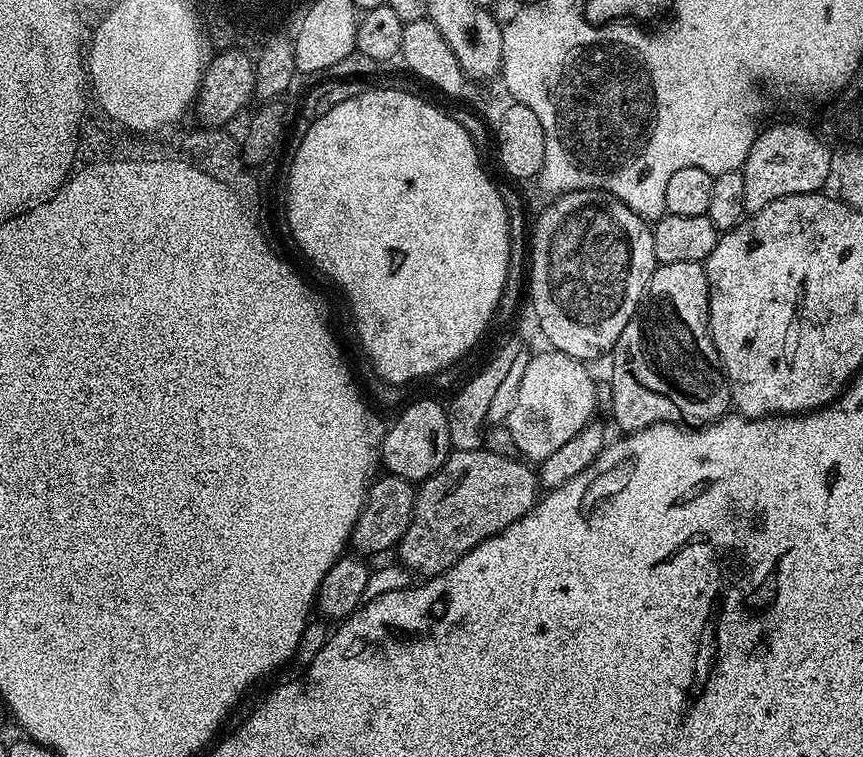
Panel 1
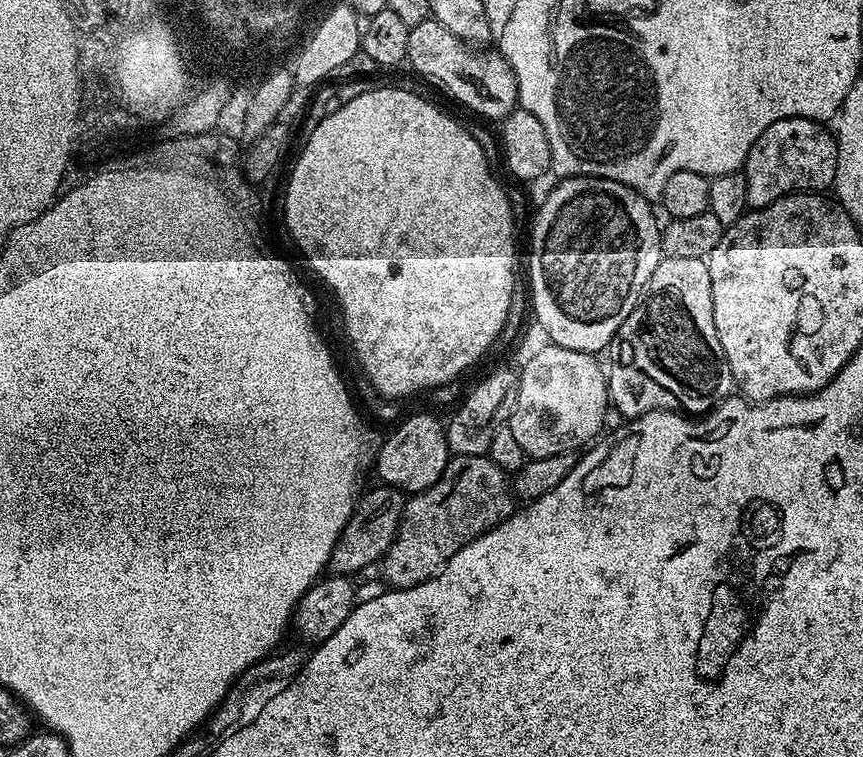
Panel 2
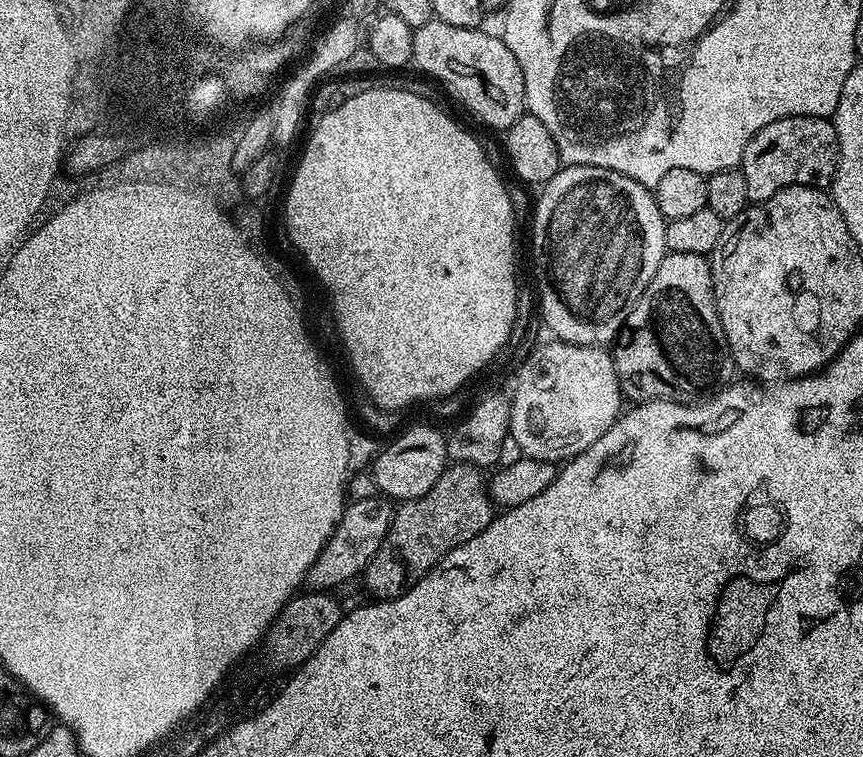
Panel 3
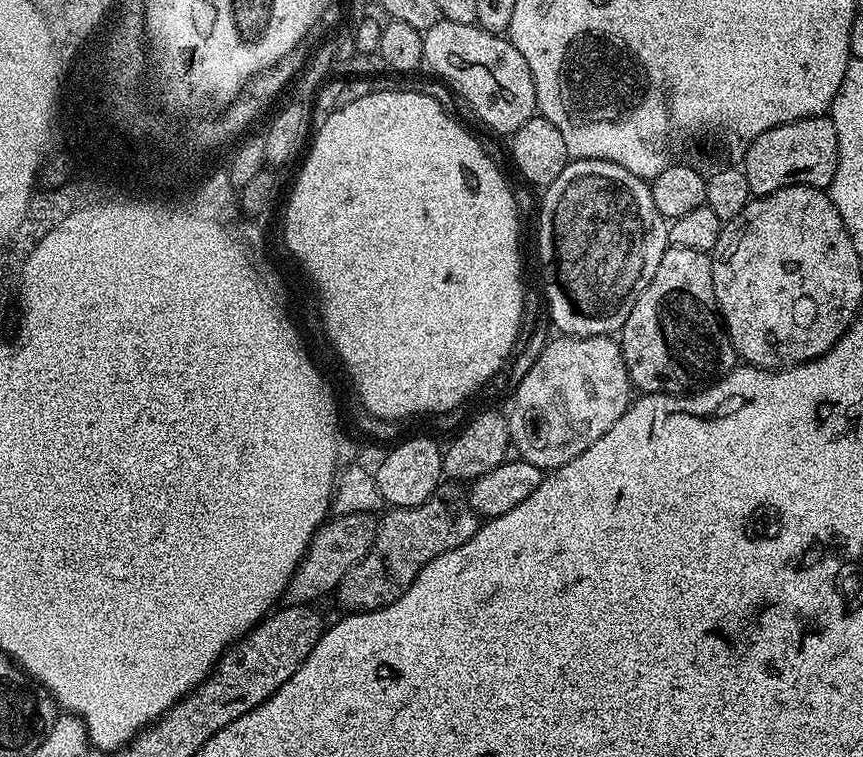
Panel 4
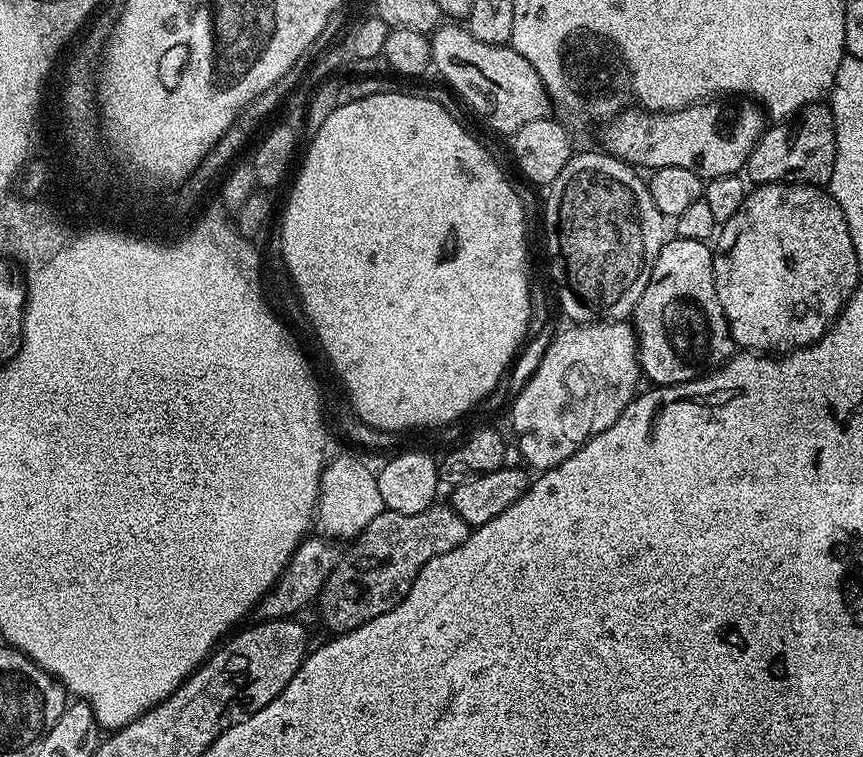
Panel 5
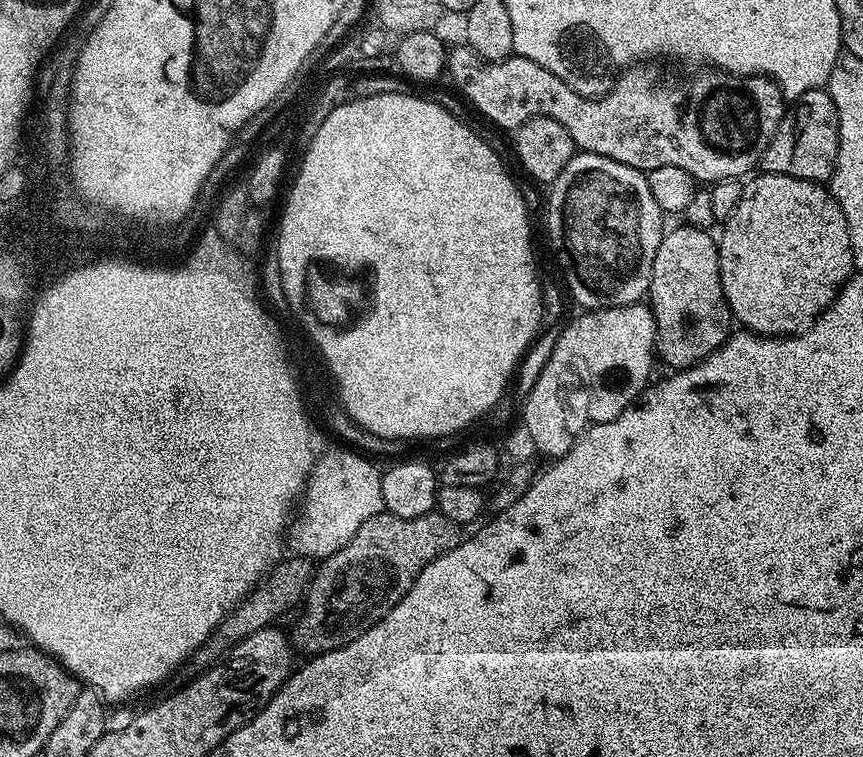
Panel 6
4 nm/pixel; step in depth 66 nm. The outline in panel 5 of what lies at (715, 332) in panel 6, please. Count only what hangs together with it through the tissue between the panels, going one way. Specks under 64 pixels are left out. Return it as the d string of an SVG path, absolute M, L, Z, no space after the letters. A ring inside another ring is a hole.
M694 238L665 239L662 250L652 267L650 282L642 290L634 313L636 330L636 354L640 358L640 370L645 381L653 385L685 384L710 372L715 372L731 360L734 341L728 330L728 319L718 302L718 290L714 286L713 249L705 241Z

